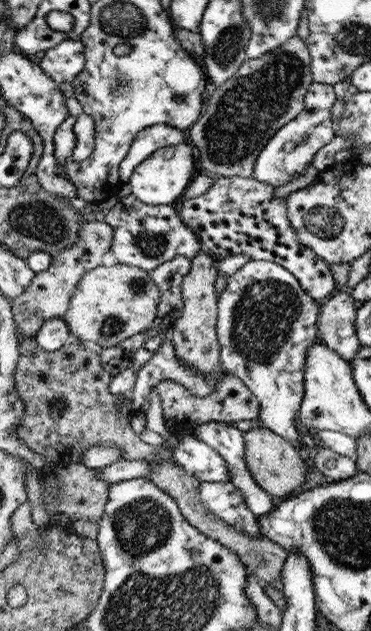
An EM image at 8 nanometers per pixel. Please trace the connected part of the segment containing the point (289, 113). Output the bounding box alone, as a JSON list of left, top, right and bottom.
[189,34,314,178]

